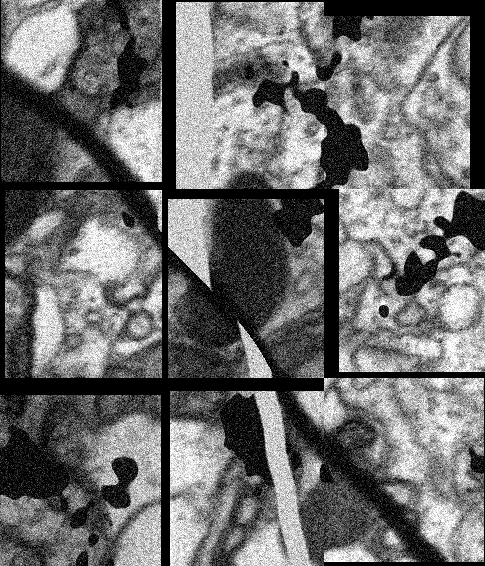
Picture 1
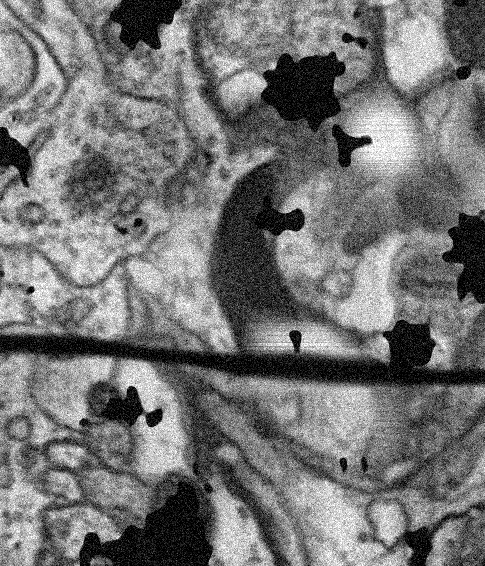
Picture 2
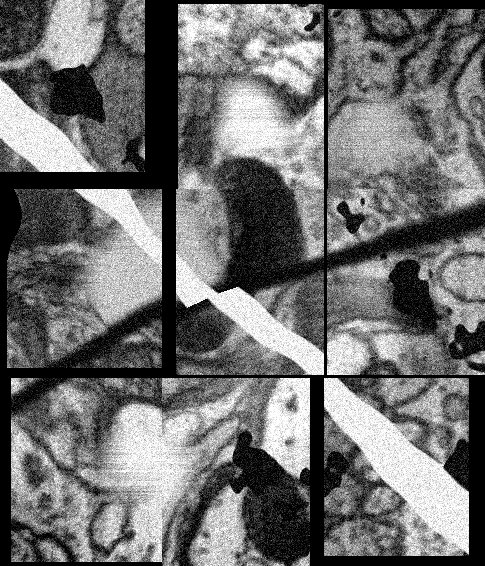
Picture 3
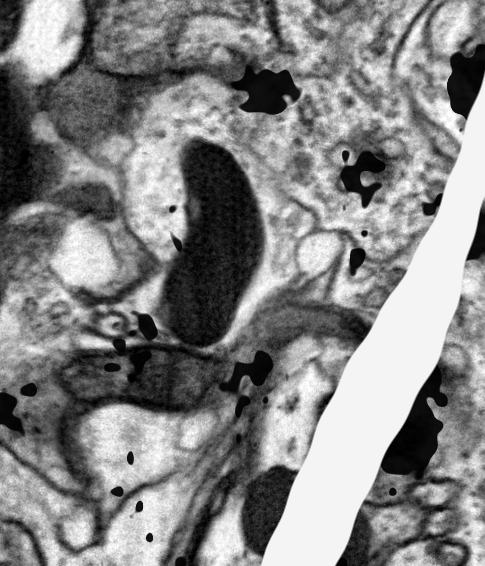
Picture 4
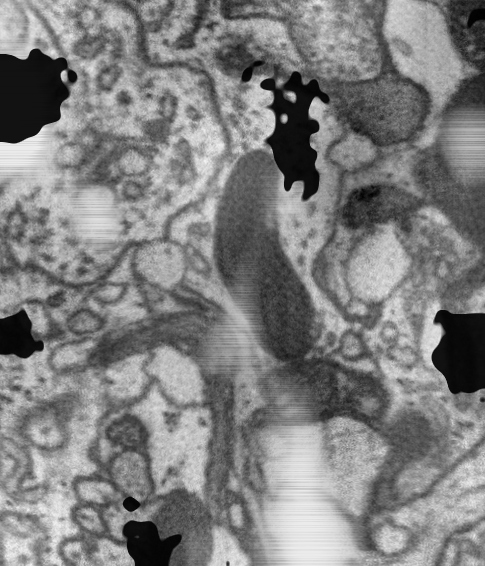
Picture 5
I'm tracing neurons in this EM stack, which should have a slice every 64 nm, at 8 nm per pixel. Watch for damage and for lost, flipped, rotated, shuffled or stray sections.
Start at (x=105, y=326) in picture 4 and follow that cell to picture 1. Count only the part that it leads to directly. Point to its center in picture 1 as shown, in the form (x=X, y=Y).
(x=140, y=327)

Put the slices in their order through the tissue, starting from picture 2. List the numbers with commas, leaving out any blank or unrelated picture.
2, 3, 4, 5, 1

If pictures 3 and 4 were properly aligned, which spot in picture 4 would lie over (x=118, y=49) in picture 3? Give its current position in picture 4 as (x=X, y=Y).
(x=94, y=63)

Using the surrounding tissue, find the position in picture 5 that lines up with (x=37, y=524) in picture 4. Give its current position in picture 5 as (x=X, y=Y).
(x=441, y=533)

